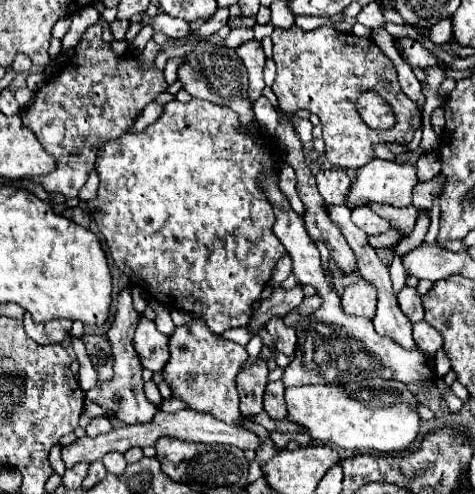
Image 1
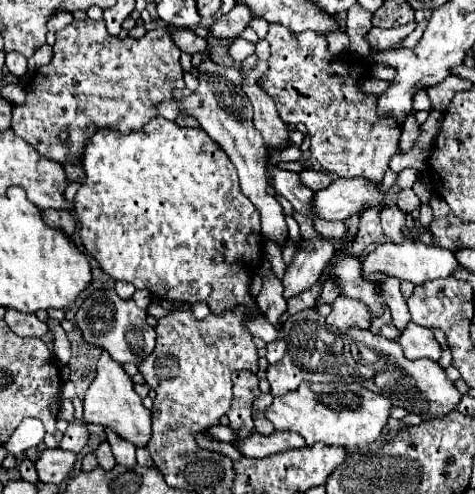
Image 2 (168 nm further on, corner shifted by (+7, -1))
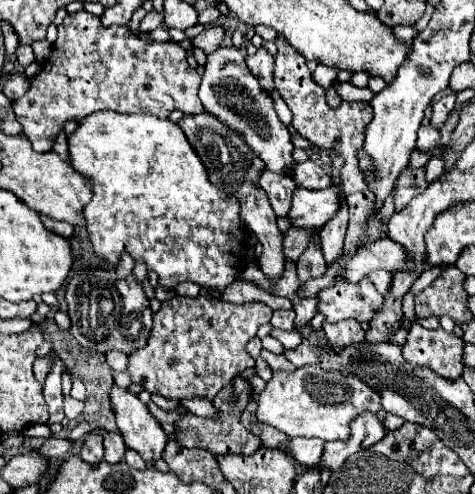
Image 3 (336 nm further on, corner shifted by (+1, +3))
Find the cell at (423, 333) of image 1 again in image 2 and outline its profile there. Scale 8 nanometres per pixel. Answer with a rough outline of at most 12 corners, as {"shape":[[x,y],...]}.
{"shape":[[415,323],[399,337],[407,359],[441,357],[433,331]]}

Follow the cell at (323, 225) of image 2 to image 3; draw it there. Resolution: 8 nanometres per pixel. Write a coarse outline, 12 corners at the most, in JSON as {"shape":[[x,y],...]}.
{"shape":[[291,227],[283,235],[283,255],[297,261],[313,229]]}

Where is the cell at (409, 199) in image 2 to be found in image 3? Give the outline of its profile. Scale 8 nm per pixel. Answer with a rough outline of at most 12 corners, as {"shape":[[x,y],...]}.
{"shape":[[403,169],[393,193],[395,211],[427,189],[425,169]]}

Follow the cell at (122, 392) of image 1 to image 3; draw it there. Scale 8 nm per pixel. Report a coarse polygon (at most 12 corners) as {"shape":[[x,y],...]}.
{"shape":[[115,385],[109,399],[127,447],[149,465],[169,437],[137,395]]}

